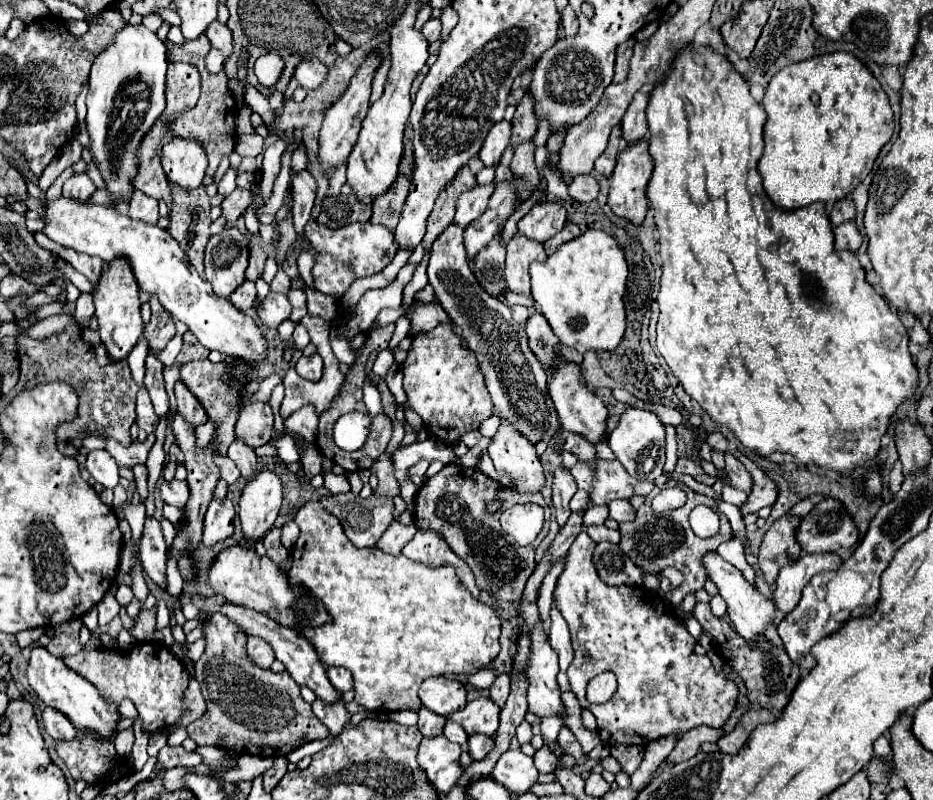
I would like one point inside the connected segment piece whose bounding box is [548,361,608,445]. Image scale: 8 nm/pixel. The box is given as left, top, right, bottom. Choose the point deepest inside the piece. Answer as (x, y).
(579, 410)

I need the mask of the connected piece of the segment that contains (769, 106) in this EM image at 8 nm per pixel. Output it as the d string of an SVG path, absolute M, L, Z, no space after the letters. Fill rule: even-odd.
M846 51L818 55L780 69L772 77L762 105L768 113L768 123L764 127L766 147L758 161L758 171L764 179L764 191L772 203L786 211L800 209L816 201L832 205L850 197L856 185L870 173L874 159L890 141L894 131L888 95L868 67Z

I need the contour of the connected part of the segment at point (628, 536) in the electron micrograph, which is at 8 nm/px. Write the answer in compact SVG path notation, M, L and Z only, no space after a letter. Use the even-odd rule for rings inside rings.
M676 483L676 487L684 489L686 495L688 495L688 501L684 503L684 507L680 507L676 511L668 511L668 513L654 513L652 507L650 507L650 501L652 501L654 495L648 495L644 505L636 513L636 519L632 523L620 523L620 529L618 529L620 535L622 535L618 545L620 545L622 551L630 551L630 559L632 559L632 563L636 567L640 567L642 571L648 571L652 575L660 575L666 567L676 567L676 569L680 569L684 573L684 583L676 589L669 590L664 596L664 600L671 605L680 604L688 593L696 593L696 591L704 587L704 581L708 579L708 573L704 569L702 557L706 553L710 553L710 551L716 551L720 543L732 539L730 523L724 517L724 513L720 513L720 509L718 509L714 499L710 499L706 495L700 495L700 493L694 493L692 489L688 489L682 483ZM696 505L708 505L720 517L720 531L714 537L710 537L710 539L700 539L690 529L688 515L690 515L690 511Z

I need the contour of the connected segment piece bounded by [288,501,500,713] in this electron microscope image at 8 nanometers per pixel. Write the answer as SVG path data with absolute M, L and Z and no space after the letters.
M316 501L306 503L294 521L300 527L300 537L291 551L290 583L304 585L324 603L334 619L330 625L304 631L304 637L312 641L326 667L342 665L352 671L356 691L354 701L364 709L378 713L404 709L418 711L422 705L418 689L424 679L476 673L490 665L500 653L500 617L492 607L470 595L450 565L432 569L410 561L404 555L386 555L376 547L358 549L344 535L338 519L328 515Z

